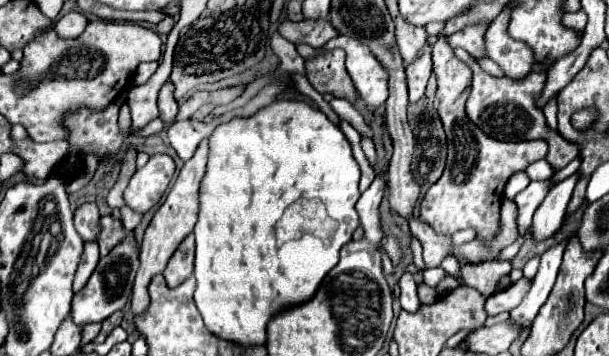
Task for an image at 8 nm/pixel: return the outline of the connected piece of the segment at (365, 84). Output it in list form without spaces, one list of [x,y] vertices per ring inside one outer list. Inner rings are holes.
[[[339,35],[325,45],[325,49],[333,49],[333,47],[345,49],[347,73],[353,79],[359,97],[371,107],[383,105],[389,97],[387,93],[389,75],[387,69],[375,59],[371,49],[361,41],[357,41],[355,37],[345,37],[345,35]]]

